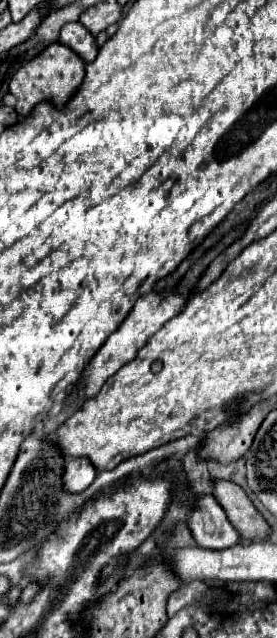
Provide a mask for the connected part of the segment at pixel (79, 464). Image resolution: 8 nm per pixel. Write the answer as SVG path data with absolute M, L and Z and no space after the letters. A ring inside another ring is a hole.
M73 457L73 461L67 461L65 465L65 477L63 485L70 493L80 493L89 487L97 475L97 469L89 465L89 461L81 457Z

